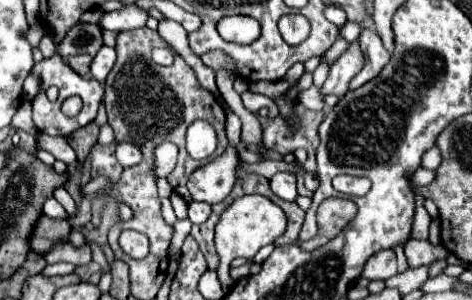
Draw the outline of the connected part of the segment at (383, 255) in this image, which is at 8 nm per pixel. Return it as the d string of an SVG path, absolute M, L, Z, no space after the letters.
M393 249L377 251L365 263L363 277L369 279L369 281L375 281L375 279L385 281L385 279L389 279L393 275L397 275L397 261L395 261L395 251Z

